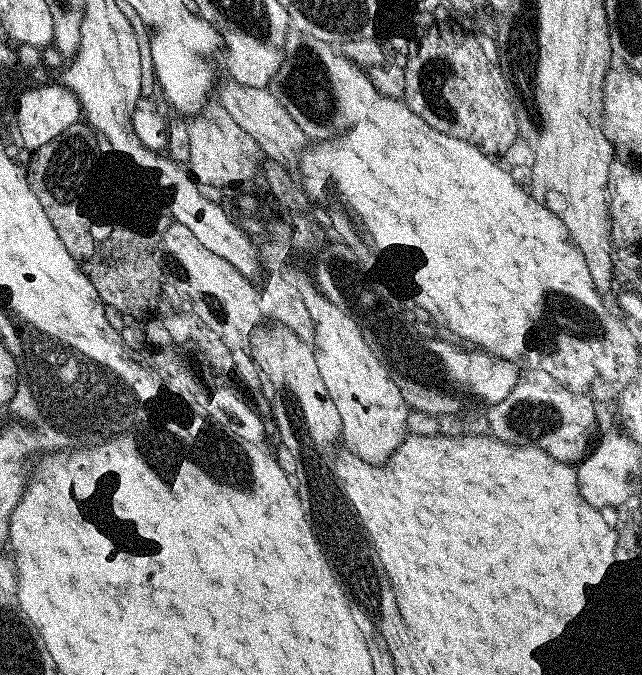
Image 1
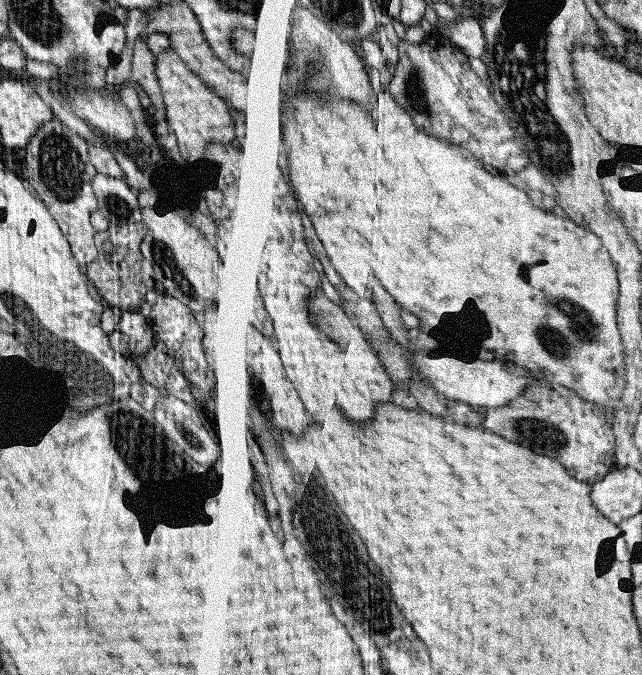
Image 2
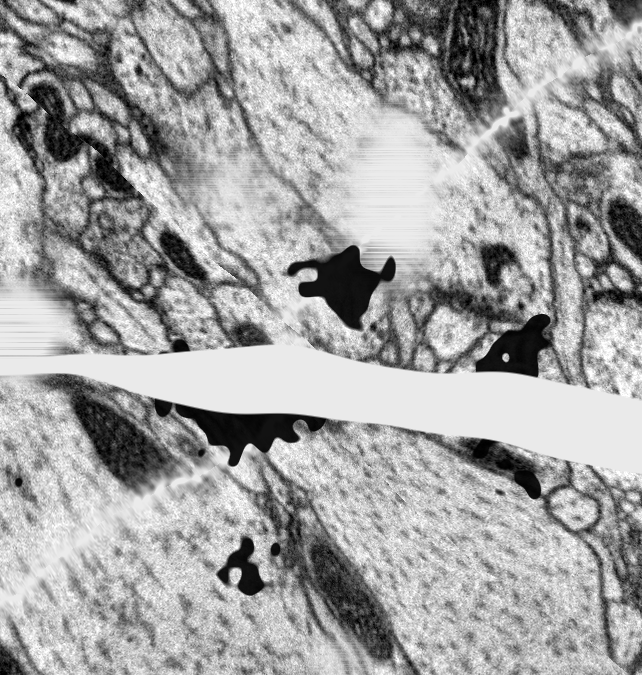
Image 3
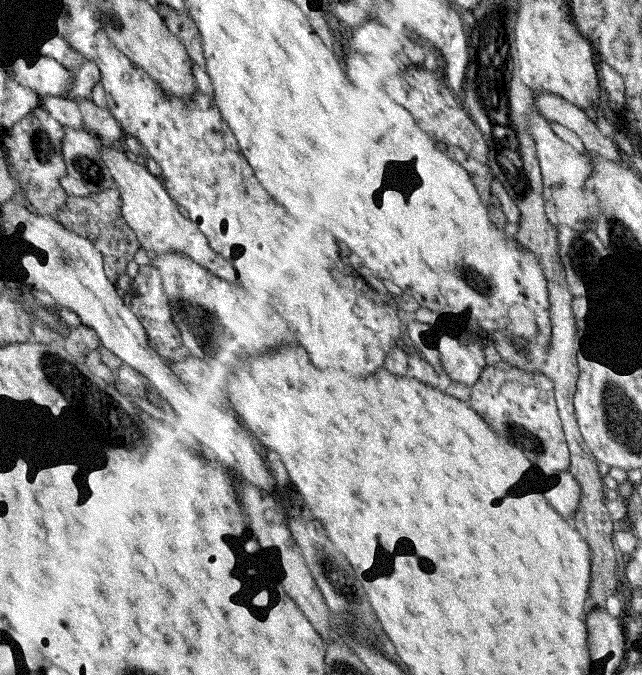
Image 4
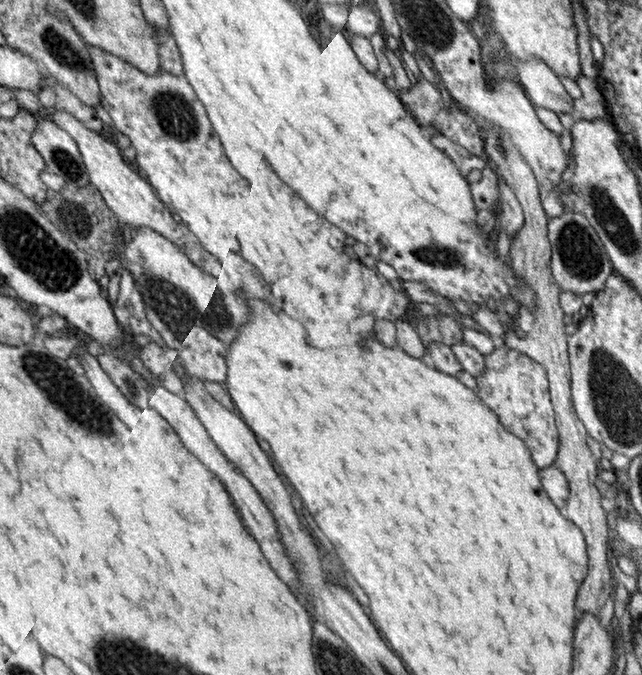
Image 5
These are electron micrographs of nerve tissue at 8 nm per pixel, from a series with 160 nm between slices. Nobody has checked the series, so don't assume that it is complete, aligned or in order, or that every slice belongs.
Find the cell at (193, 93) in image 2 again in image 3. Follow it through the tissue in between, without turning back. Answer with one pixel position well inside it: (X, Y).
(177, 47)

